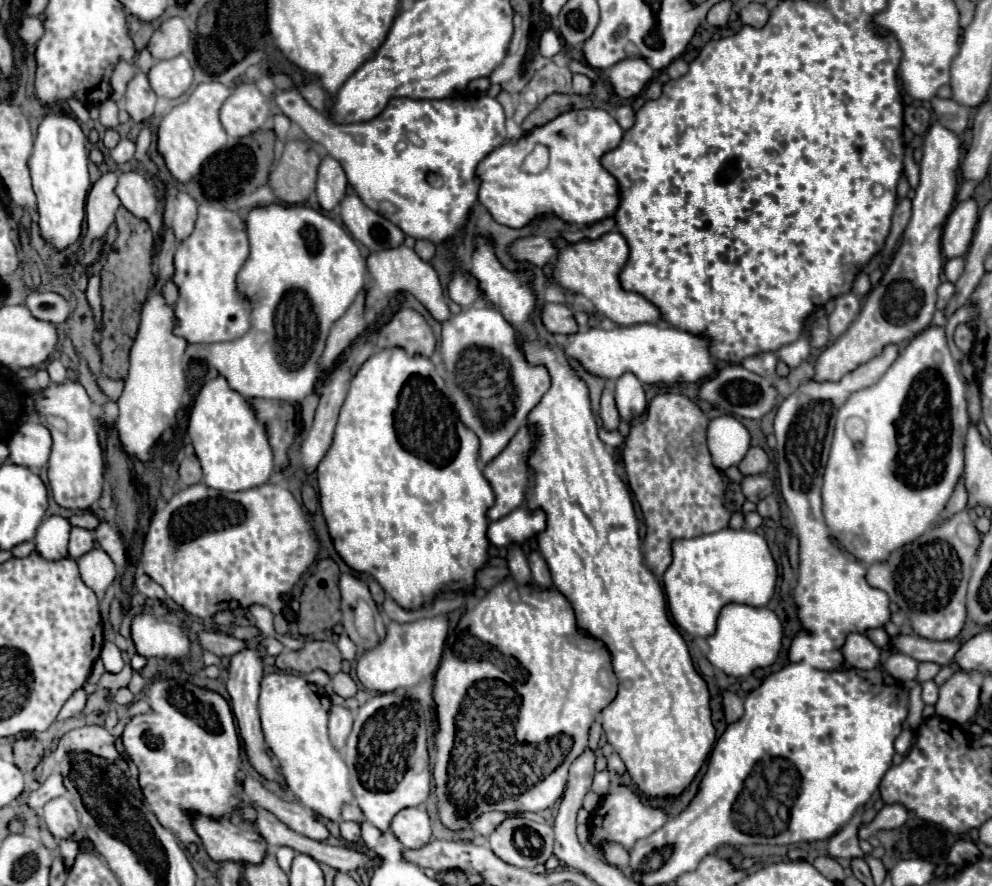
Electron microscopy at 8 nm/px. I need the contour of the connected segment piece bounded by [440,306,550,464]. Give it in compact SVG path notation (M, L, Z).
M472 308L462 310L460 314L448 318L442 324L442 358L444 358L444 378L446 384L452 390L454 406L460 414L460 420L474 430L474 434L480 440L480 460L482 464L488 464L496 454L502 452L504 444L516 434L516 430L526 422L528 412L540 402L544 392L550 388L550 378L544 370L544 366L530 366L524 360L524 354L520 352L516 344L516 330L500 316L494 308Z

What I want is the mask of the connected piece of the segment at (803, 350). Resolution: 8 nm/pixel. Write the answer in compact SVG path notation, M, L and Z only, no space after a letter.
M800 338L800 340L792 342L792 344L786 344L786 346L778 348L776 354L778 354L778 358L780 358L790 370L794 370L794 368L798 368L798 366L810 356L810 342L808 342L806 338Z

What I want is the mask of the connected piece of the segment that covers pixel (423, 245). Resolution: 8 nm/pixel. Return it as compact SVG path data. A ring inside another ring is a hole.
M416 240L414 250L416 250L416 254L422 260L430 260L434 256L434 242L430 242L430 240Z

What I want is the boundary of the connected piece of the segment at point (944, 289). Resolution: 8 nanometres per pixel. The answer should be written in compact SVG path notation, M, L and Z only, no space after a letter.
M952 282L940 284L940 288L938 288L938 302L936 302L938 310L946 310L948 304L950 304L950 298L952 298L954 294L956 294L956 286L954 286Z

